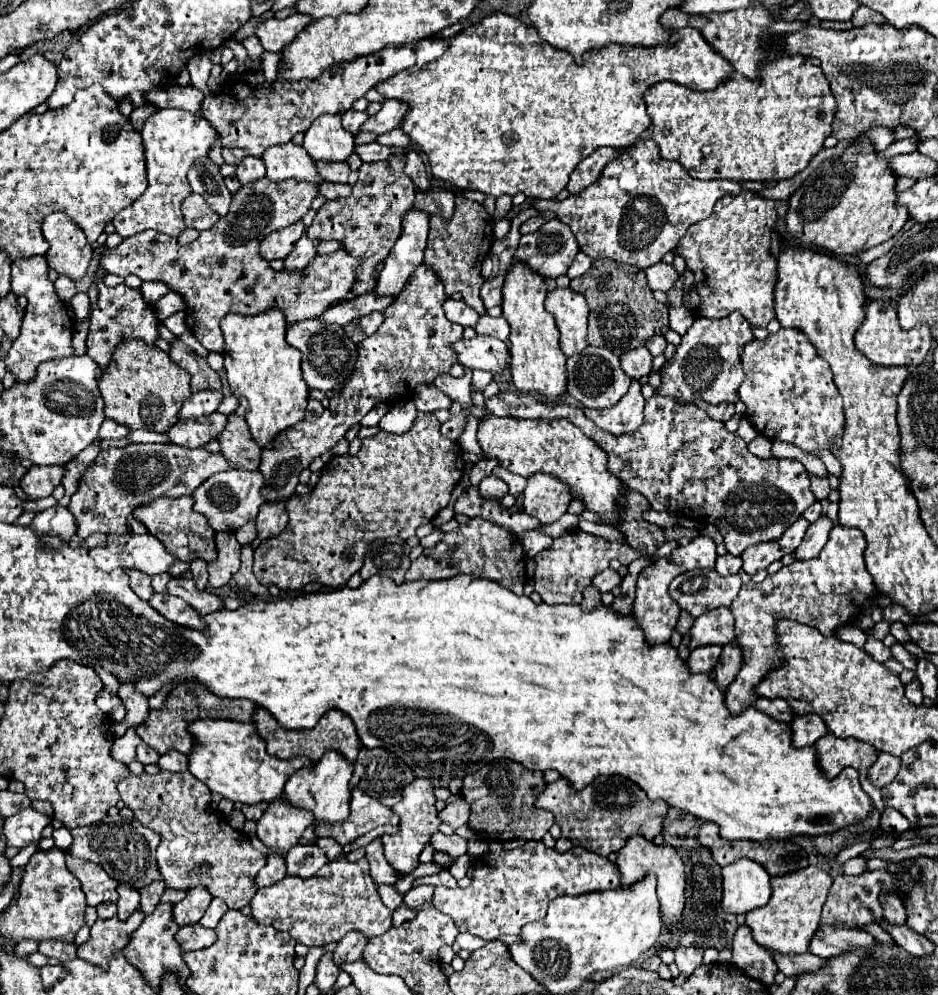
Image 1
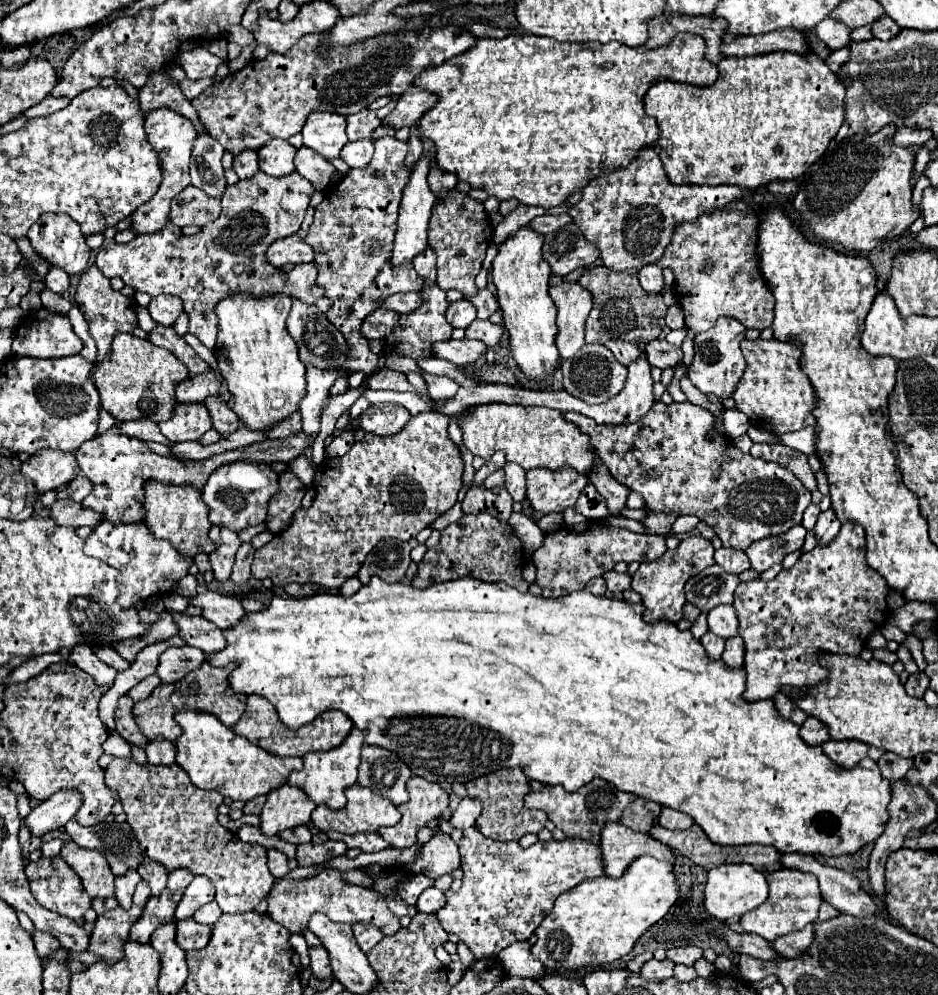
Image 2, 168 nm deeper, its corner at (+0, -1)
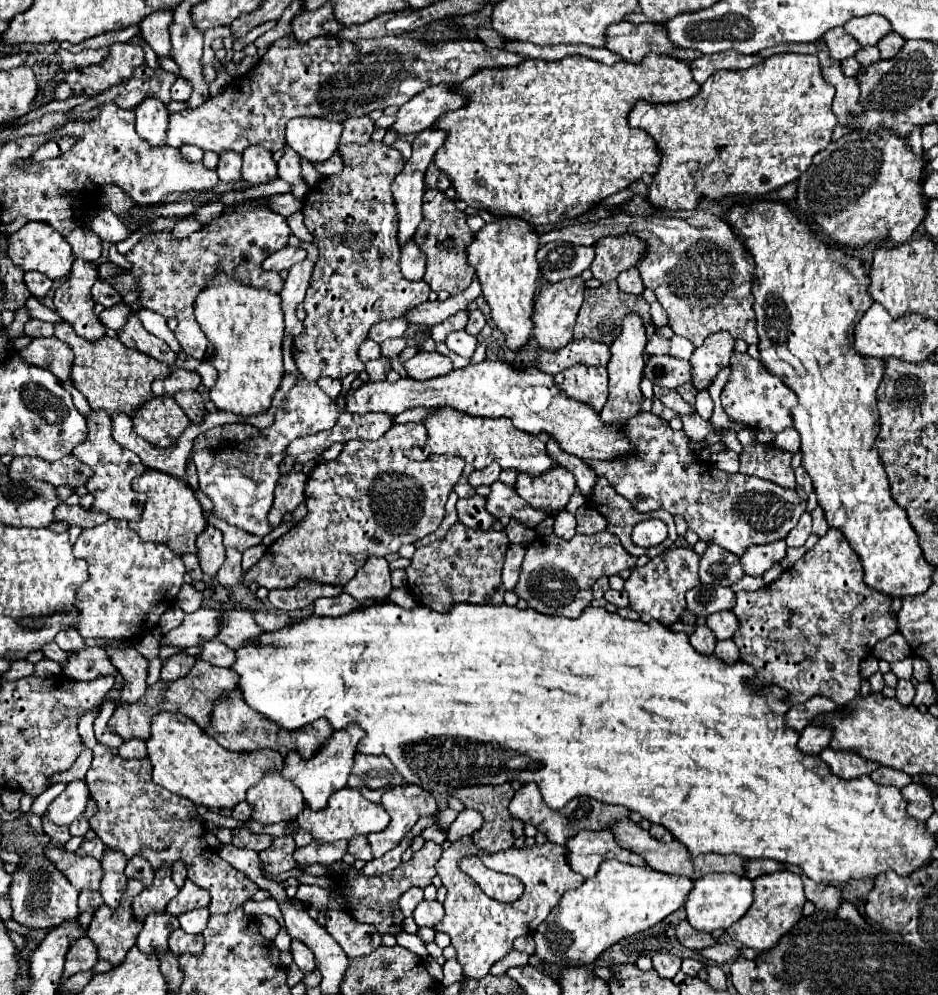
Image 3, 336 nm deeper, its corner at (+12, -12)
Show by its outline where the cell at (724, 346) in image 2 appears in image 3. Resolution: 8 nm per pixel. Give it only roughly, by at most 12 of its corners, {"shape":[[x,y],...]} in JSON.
{"shape":[[712,333],[694,351],[692,385],[706,391],[730,365],[734,339]]}

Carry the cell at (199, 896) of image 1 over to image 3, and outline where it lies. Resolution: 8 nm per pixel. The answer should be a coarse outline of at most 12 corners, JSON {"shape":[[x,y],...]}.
{"shape":[[186,879],[180,893],[166,907],[178,917],[204,909],[210,895]]}

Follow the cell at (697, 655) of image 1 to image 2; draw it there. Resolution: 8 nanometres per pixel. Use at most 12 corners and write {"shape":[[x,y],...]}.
{"shape":[[706,632],[700,638],[710,658],[722,656],[724,638]]}

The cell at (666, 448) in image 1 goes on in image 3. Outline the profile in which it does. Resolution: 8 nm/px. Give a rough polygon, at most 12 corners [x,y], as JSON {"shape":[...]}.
{"shape":[[652,411],[586,465],[640,513],[742,557],[806,511],[792,489],[698,461]]}

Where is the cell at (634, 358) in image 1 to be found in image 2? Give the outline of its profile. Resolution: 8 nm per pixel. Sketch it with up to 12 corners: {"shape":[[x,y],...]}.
{"shape":[[624,340],[604,342],[624,366],[638,358],[638,346]]}

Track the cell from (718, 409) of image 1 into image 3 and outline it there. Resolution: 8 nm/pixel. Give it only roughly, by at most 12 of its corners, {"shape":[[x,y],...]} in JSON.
{"shape":[[654,387],[654,395],[664,407],[680,415],[692,415],[688,405],[674,389]]}

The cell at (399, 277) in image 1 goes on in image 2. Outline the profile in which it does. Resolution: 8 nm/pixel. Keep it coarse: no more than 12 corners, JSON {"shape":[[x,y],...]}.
{"shape":[[430,152],[402,192],[392,264],[428,246],[436,202],[428,188]]}

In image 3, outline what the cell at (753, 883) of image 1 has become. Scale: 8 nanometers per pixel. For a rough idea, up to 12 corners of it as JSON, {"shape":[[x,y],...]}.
{"shape":[[712,873],[694,883],[688,923],[728,929],[752,905],[752,881]]}

